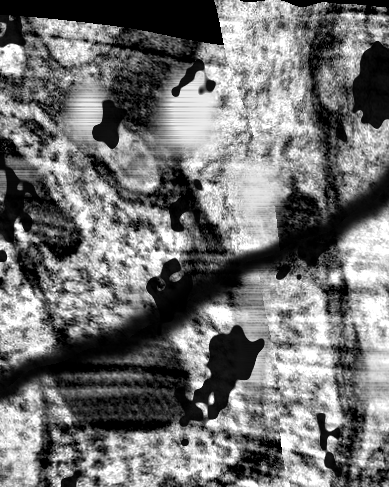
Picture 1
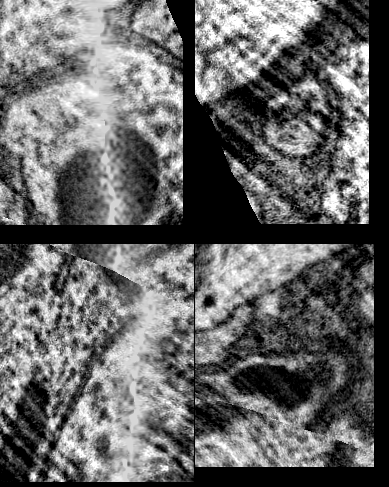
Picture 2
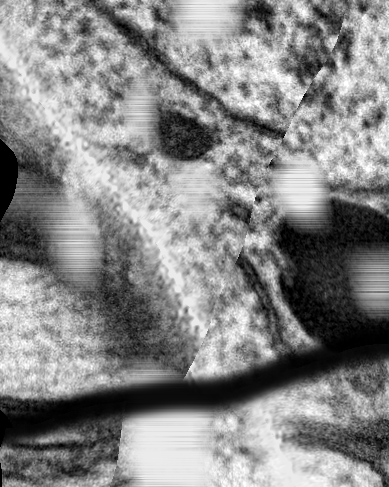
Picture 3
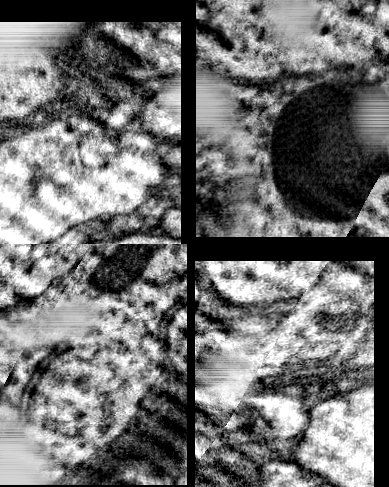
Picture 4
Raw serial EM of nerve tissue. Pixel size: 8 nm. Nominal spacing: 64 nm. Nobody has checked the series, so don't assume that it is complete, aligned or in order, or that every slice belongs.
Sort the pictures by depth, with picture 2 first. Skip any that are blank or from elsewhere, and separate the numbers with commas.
2, 1, 4, 3

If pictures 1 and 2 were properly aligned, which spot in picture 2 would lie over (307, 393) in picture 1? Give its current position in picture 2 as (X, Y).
(43, 10)

